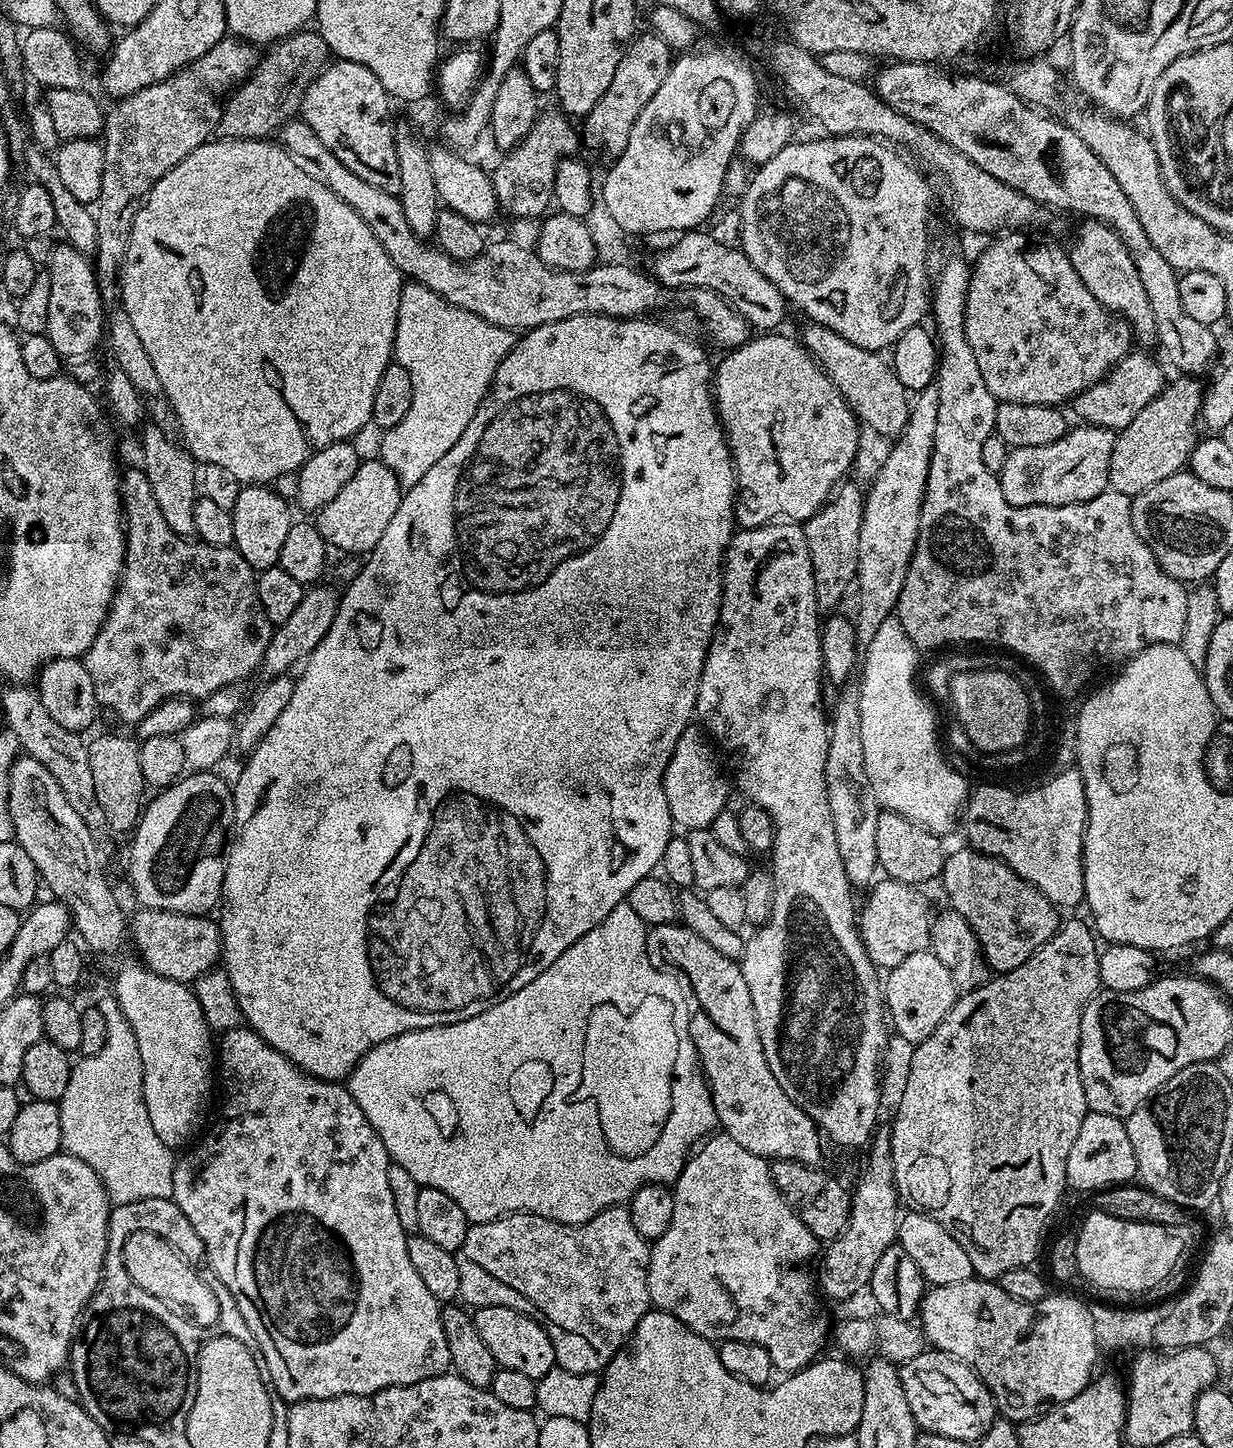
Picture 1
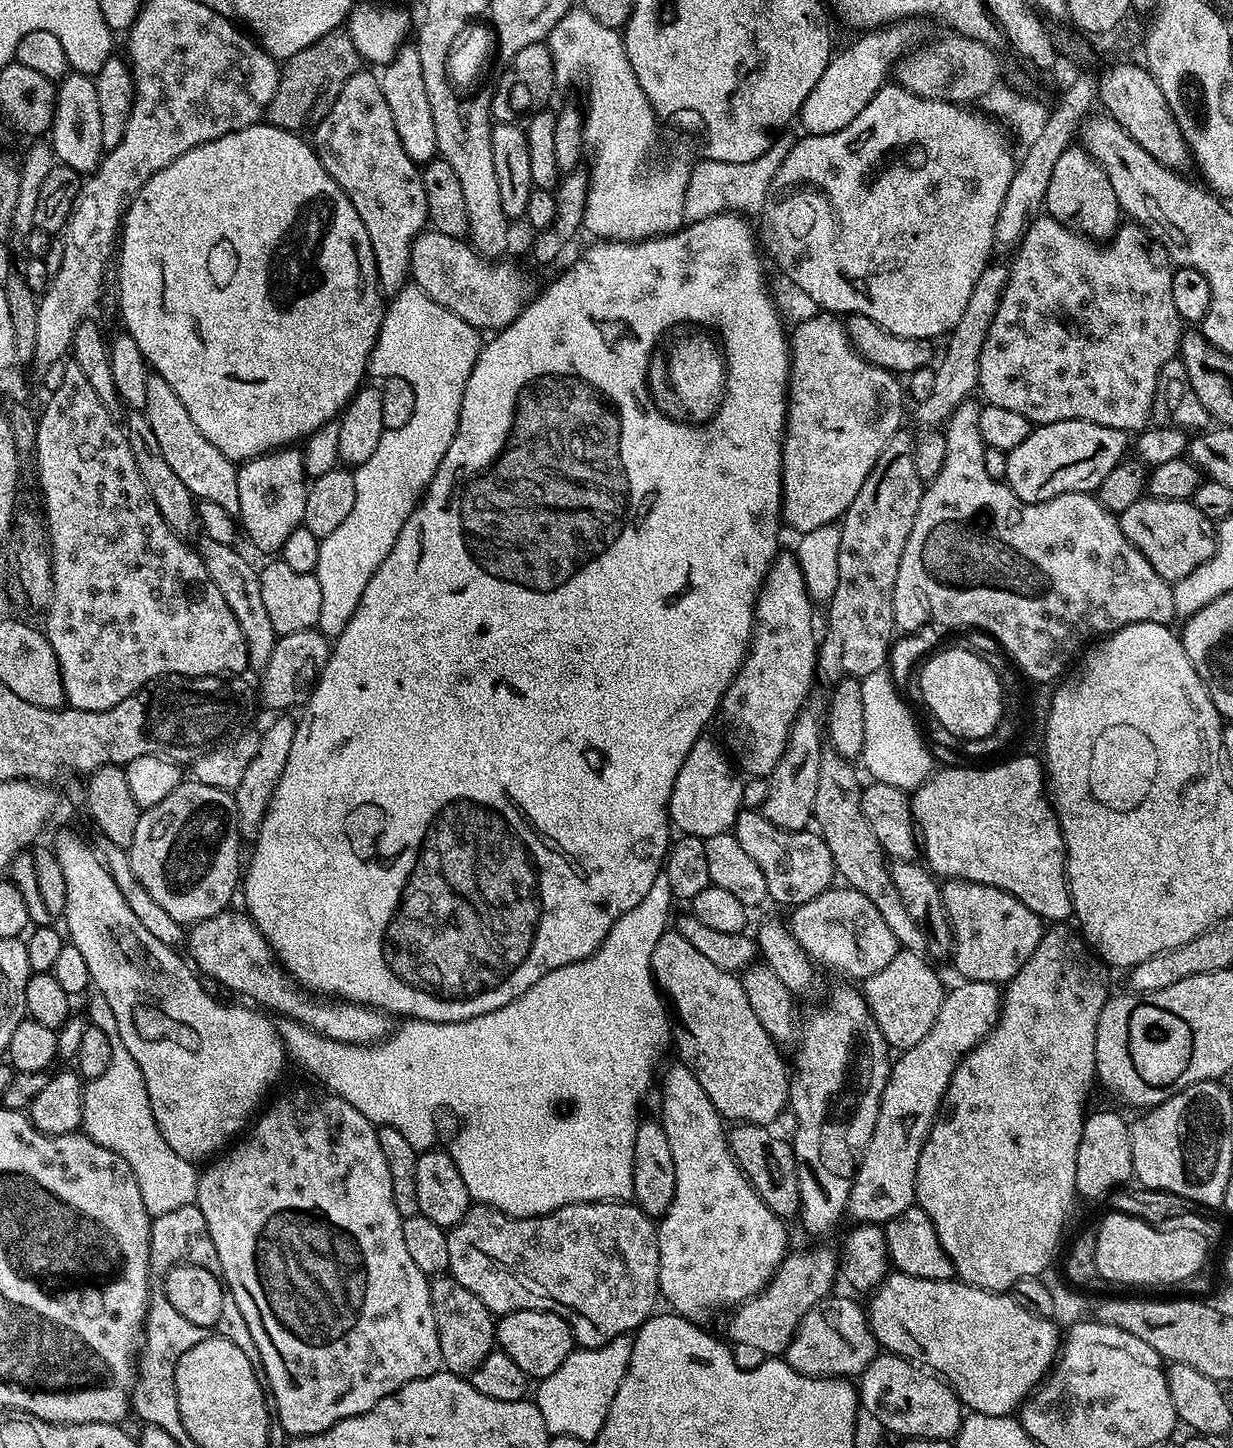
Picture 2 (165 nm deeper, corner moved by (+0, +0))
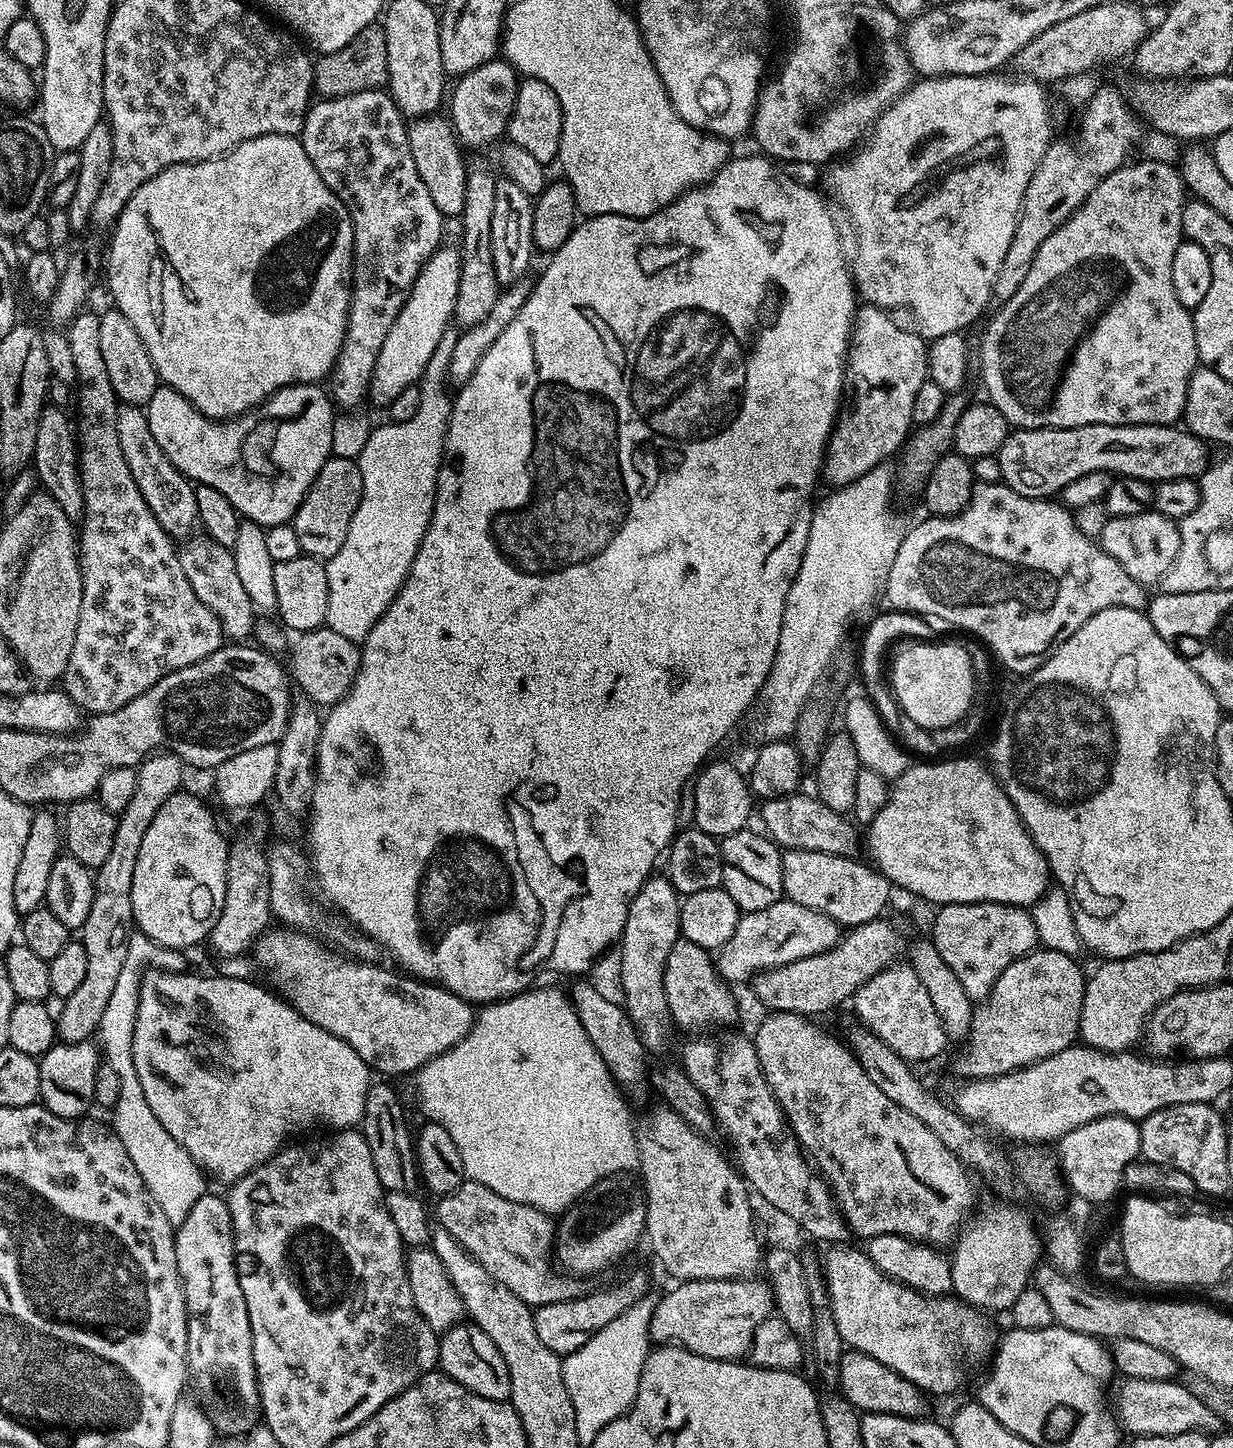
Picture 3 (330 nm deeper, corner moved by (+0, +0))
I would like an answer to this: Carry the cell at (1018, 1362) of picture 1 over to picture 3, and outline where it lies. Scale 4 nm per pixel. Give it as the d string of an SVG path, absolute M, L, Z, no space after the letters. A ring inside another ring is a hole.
M832 1246L822 1256L822 1275L828 1288L828 1304L834 1314L834 1326L851 1351L870 1354L878 1358L882 1366L890 1366L902 1378L925 1394L948 1396L956 1392L968 1380L968 1371L975 1364L987 1361L994 1352L992 1324L981 1309L965 1304L959 1298L947 1296L923 1296L910 1286L899 1284L875 1268L867 1251L849 1246Z

